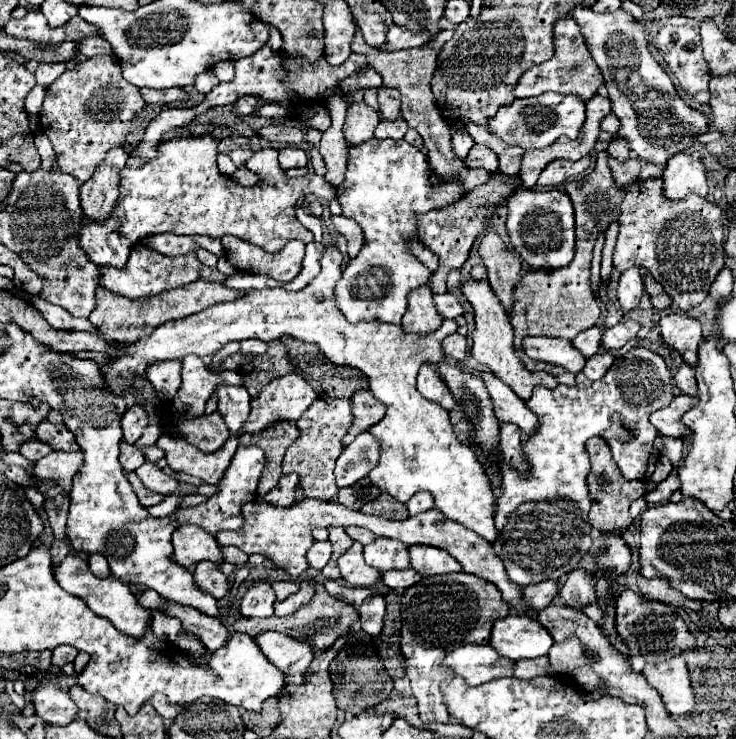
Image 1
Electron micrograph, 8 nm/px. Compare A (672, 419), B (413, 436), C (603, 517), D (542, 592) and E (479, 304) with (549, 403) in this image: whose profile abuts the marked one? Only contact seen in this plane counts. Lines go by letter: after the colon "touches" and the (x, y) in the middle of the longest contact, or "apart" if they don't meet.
A: touches (655, 411)
B: touches (494, 520)
C: touches (589, 471)
D: touches (541, 581)
E: touches (541, 386)

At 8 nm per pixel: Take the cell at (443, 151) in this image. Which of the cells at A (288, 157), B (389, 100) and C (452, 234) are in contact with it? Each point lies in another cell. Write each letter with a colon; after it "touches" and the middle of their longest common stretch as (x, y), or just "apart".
A: apart
B: touches (398, 93)
C: touches (479, 185)

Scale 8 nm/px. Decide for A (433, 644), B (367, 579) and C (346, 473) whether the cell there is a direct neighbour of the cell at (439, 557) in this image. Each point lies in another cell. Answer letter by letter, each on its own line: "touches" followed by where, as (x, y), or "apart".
A: touches (449, 573)
B: apart
C: apart

